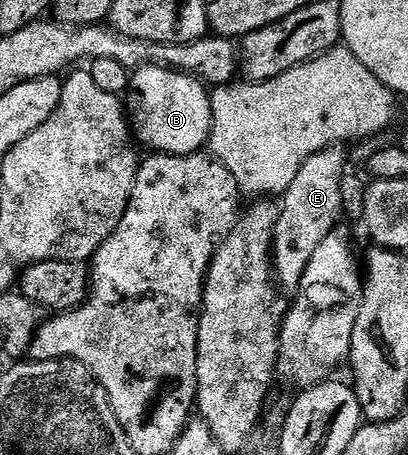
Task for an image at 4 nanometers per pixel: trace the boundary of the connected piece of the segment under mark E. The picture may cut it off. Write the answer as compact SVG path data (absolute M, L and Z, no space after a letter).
M336 145L309 157L309 161L301 165L301 173L293 177L293 185L281 196L283 204L279 211L277 207L269 255L278 282L290 289L298 288L305 265L309 265L309 257L313 257L313 249L336 230L335 222L343 211L343 170L347 167L347 155L343 151L346 150Z

